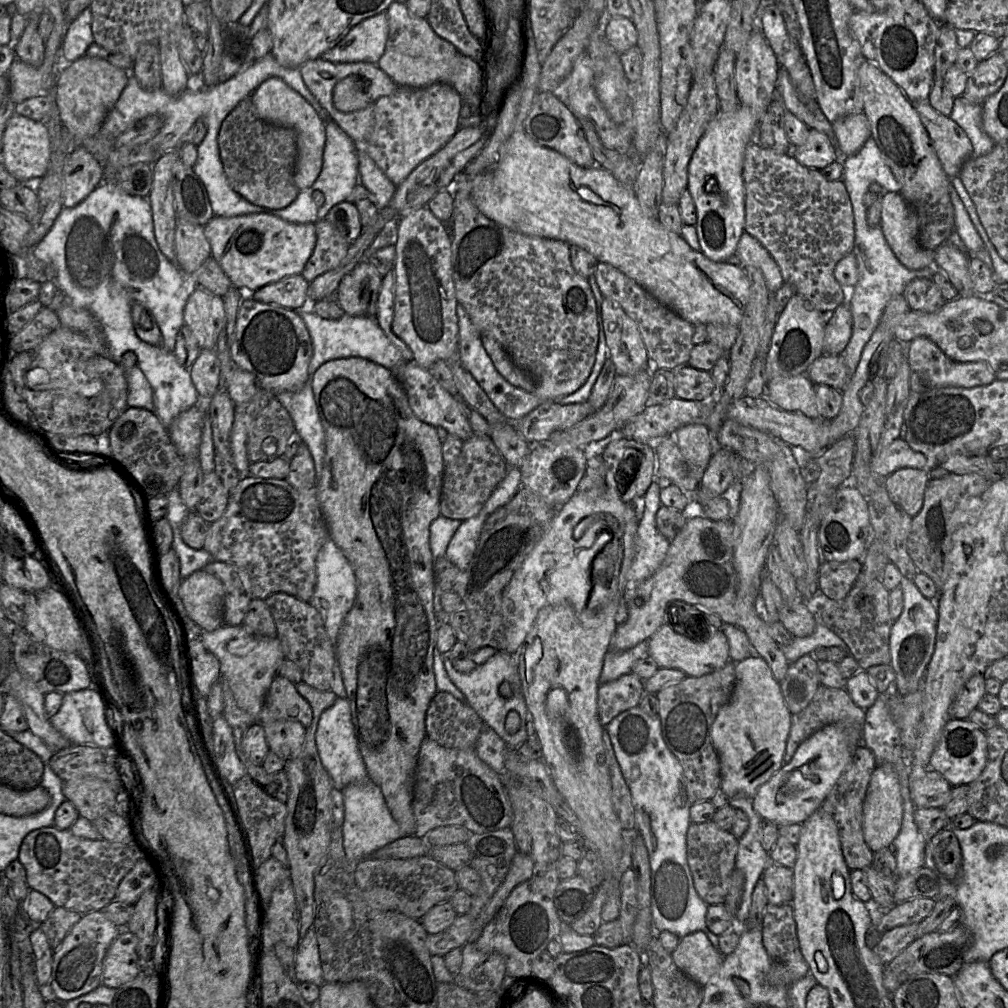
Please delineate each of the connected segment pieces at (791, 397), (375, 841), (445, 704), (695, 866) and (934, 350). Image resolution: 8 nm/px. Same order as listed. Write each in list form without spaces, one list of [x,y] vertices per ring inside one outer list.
[[[806,374],[777,377],[768,383],[765,398],[785,411],[801,412],[809,418],[819,419],[815,386]]]
[[[351,783],[341,790],[344,802],[344,822],[341,827],[346,857],[353,863],[370,857],[376,850],[406,836],[392,817],[380,787],[363,790],[363,784]]]
[[[437,691],[427,709],[425,726],[426,737],[445,748],[475,748],[484,722],[466,701]]]
[[[713,821],[691,823],[687,831],[687,861],[694,887],[708,905],[724,904],[730,888],[730,878],[736,868],[738,839]]]
[[[917,337],[908,343],[906,355],[910,369],[911,392],[923,392],[935,387],[954,386],[973,388],[984,386],[995,380],[995,373],[982,361],[957,362],[950,359],[932,340]]]

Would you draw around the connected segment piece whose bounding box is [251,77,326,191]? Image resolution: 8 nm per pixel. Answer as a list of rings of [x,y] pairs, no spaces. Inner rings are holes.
[[[272,77],[263,82],[251,94],[251,100],[257,114],[262,119],[290,128],[295,132],[297,160],[294,171],[294,183],[299,191],[311,187],[322,169],[326,141],[326,123],[297,91],[288,86],[279,77]]]

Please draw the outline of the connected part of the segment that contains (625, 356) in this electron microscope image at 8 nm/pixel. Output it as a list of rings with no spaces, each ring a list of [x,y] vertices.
[[[603,297],[602,318],[609,357],[616,368],[616,375],[633,375],[650,368],[650,360],[636,323],[615,301]]]

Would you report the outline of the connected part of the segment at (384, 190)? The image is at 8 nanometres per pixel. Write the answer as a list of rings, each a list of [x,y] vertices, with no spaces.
[[[357,145],[359,182],[374,196],[378,210],[392,199],[396,186],[386,177],[365,151],[365,145]]]

